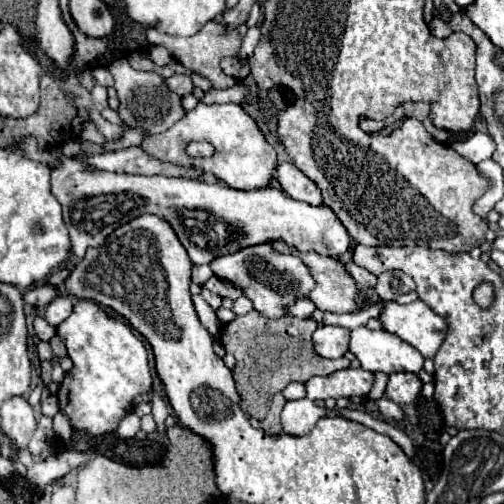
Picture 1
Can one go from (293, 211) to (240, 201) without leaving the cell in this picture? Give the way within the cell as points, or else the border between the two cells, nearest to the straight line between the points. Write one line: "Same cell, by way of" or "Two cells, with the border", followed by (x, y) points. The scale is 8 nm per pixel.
Same cell, by way of (266, 199)

